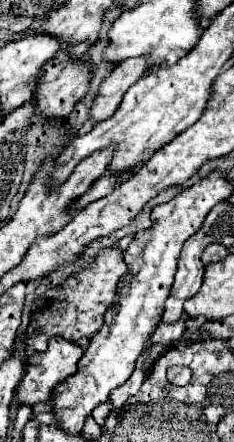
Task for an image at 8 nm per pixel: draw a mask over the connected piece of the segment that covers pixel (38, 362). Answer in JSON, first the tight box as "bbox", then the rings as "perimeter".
{"bbox":[17,336,83,406],"perimeter":[[[53,336],[45,352],[33,352],[27,358],[27,368],[17,388],[21,404],[33,406],[35,402],[49,400],[53,388],[77,372],[77,362],[81,356],[83,350],[75,342]]]}

